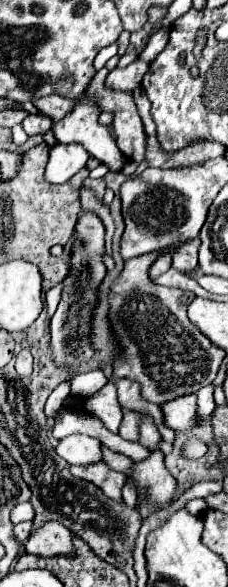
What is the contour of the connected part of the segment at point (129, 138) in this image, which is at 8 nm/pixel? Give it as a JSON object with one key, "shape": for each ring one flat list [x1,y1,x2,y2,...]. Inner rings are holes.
{"shape":[[105,67,101,71,97,71,95,77,91,79,85,95,91,97,101,111,113,113,111,129,116,135,121,153,129,161,141,163,143,153,145,153,145,135,143,135,141,117,139,117,129,93,119,93,119,91,113,93,105,87,107,73,109,71]]}

